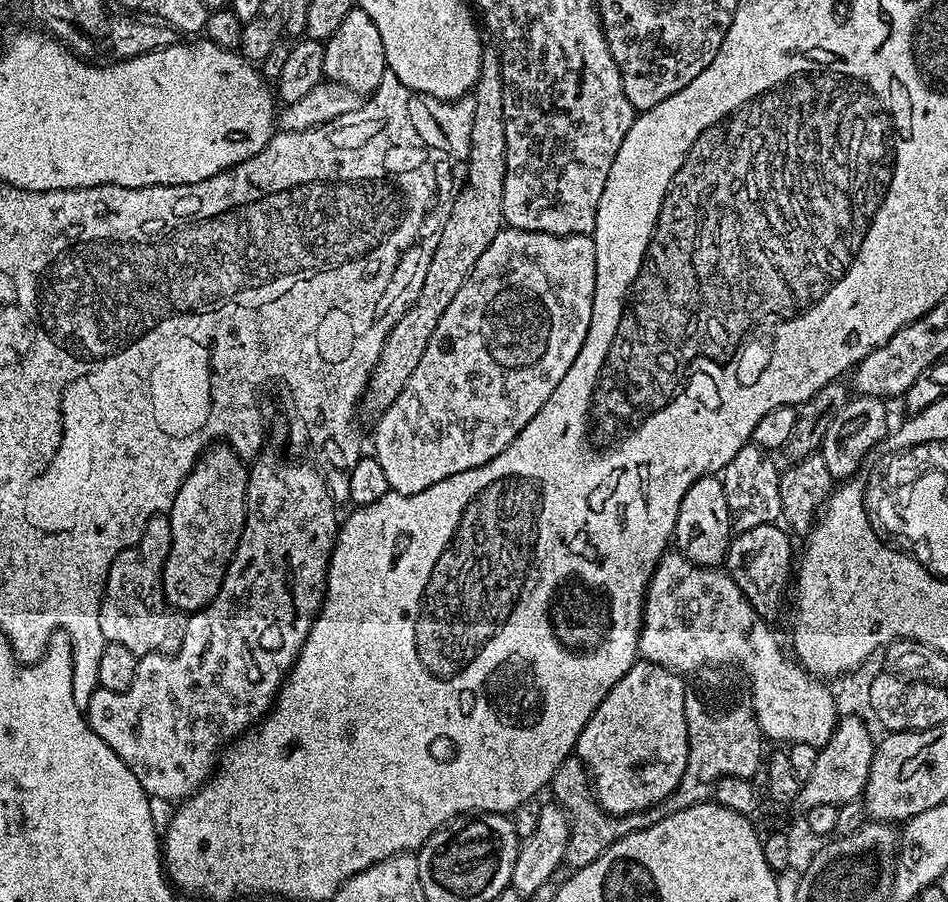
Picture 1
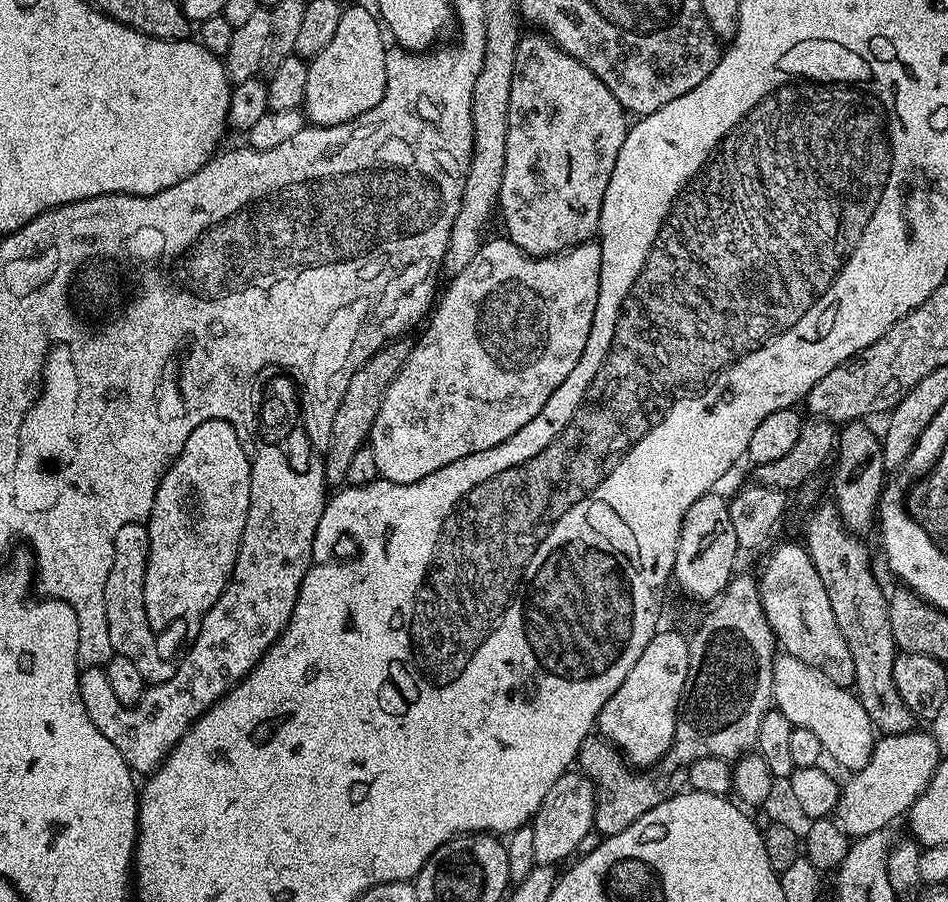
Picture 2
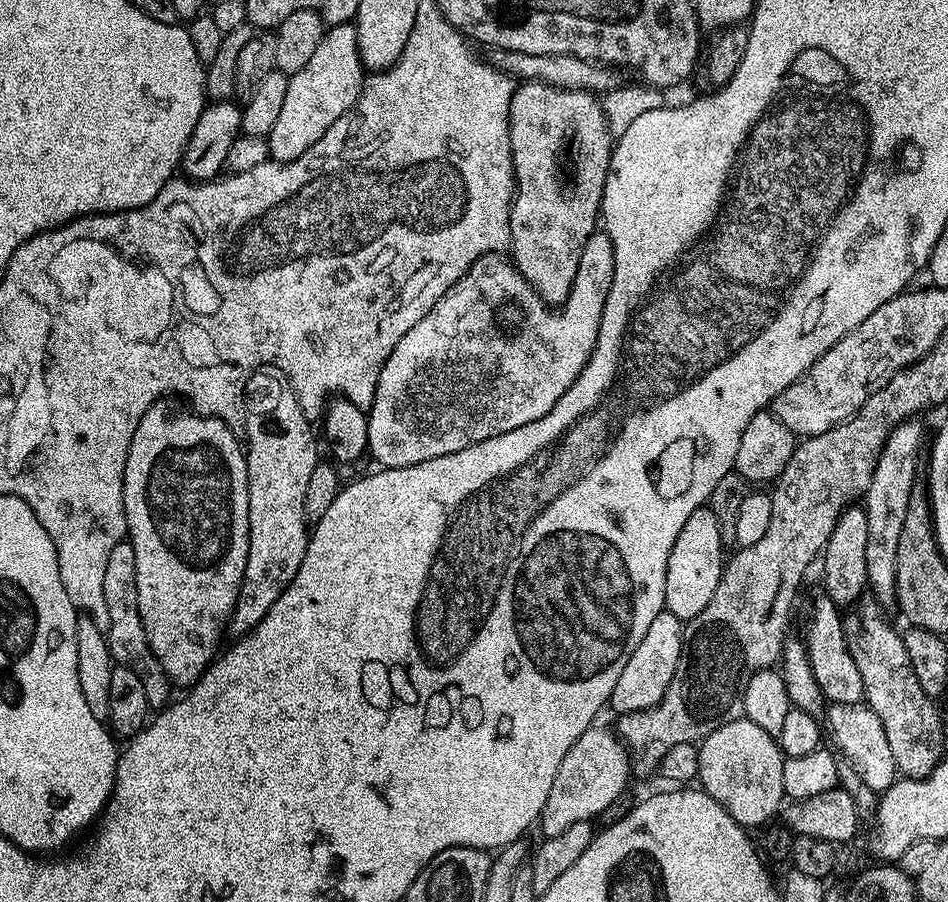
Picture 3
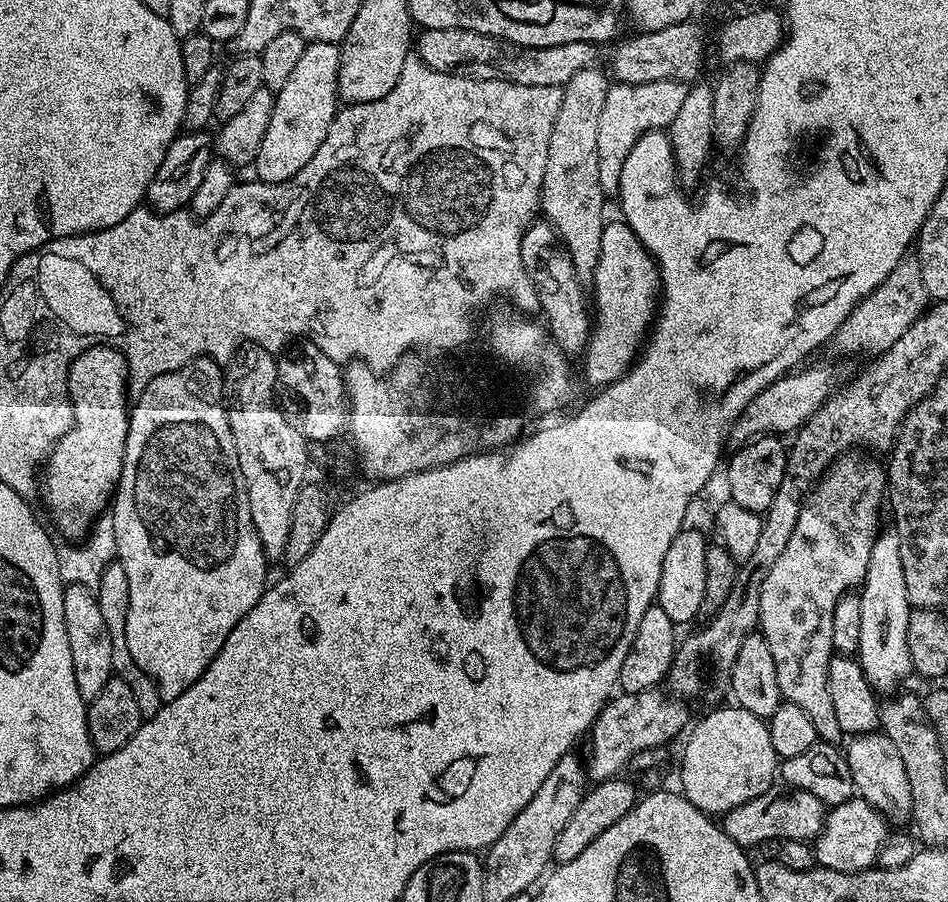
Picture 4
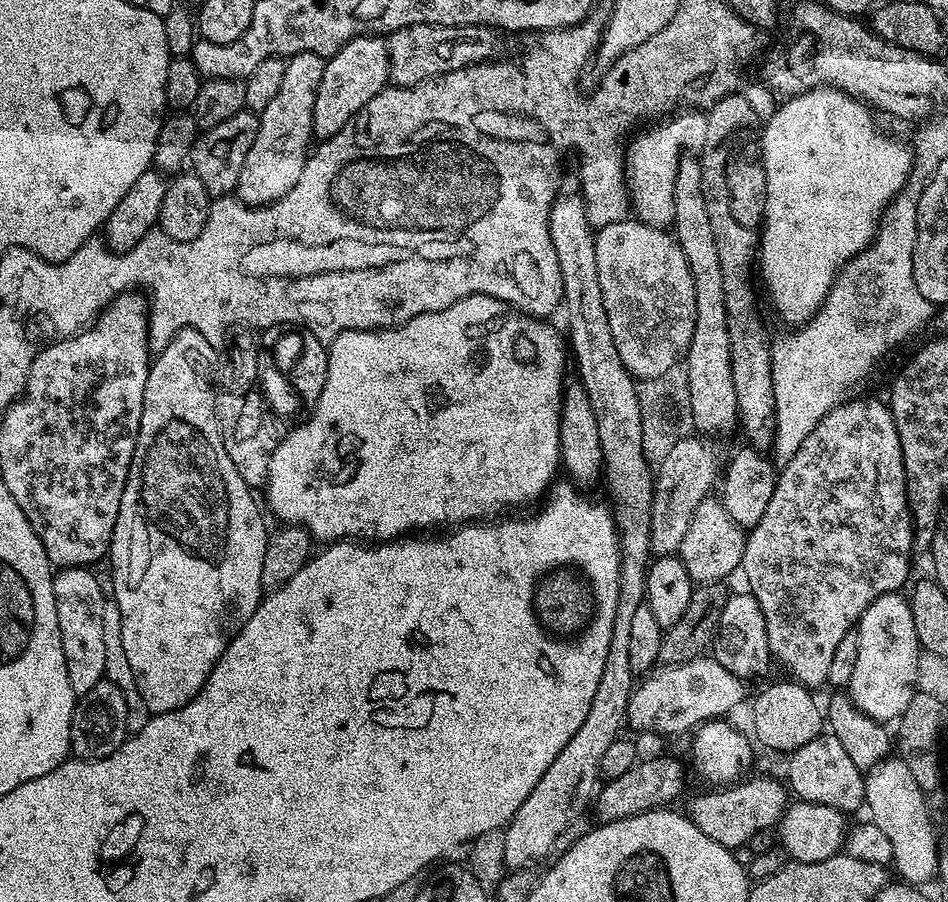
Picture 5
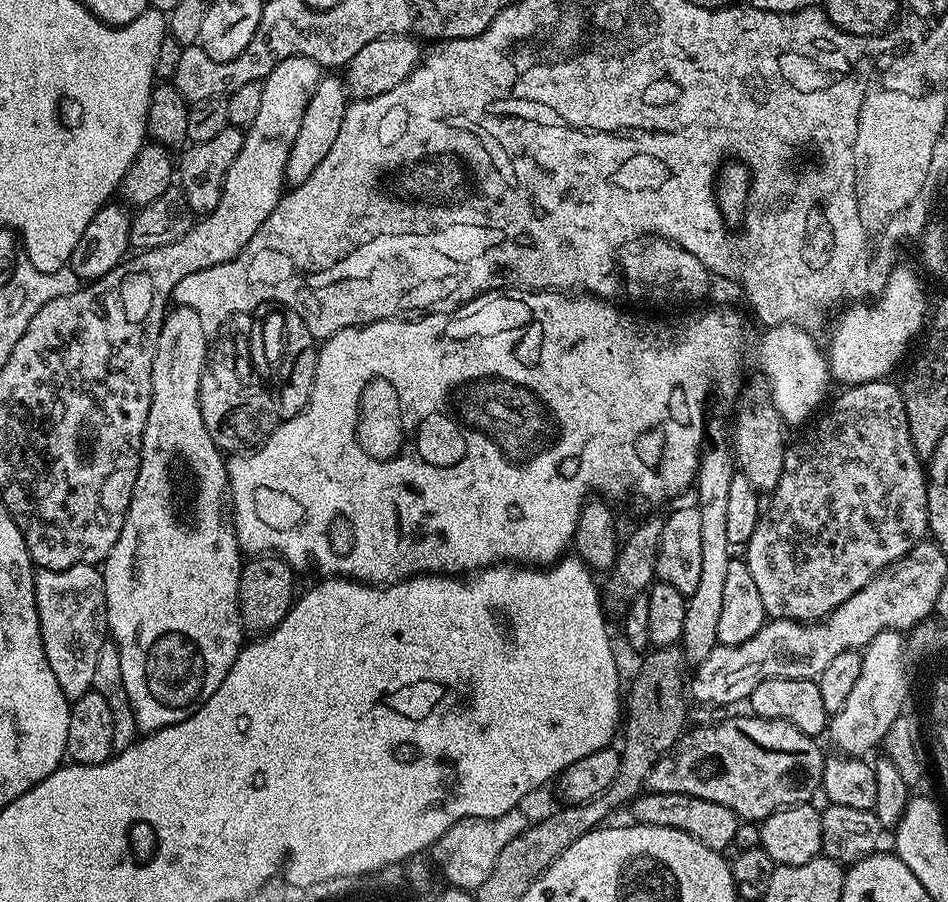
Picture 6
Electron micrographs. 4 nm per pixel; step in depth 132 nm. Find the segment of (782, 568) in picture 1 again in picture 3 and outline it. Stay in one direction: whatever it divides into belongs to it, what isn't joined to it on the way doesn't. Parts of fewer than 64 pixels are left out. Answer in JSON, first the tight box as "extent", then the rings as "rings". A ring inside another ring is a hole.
{"extent":[802,594,864,704],"rings":[[[820,594],[813,602],[812,609],[808,612],[808,621],[804,624],[802,639],[808,649],[808,661],[814,670],[814,678],[825,701],[833,704],[861,703],[864,700],[862,674],[858,674],[858,666],[854,666],[854,658],[850,658],[841,609],[827,594]]]}

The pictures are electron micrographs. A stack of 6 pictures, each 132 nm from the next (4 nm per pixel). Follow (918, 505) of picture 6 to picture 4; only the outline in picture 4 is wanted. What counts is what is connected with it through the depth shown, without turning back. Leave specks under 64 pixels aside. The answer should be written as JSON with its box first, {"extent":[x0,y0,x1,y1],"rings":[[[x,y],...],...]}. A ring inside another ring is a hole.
{"extent":[758,454,886,745],"rings":[[[845,454],[820,477],[816,487],[808,493],[800,507],[798,522],[790,542],[774,558],[774,566],[766,574],[760,587],[760,622],[758,631],[766,638],[770,654],[774,654],[774,666],[778,678],[778,690],[787,703],[800,707],[814,722],[817,737],[823,743],[839,745],[846,734],[838,726],[834,701],[828,689],[828,667],[833,658],[832,629],[834,606],[853,590],[859,589],[870,566],[870,552],[882,531],[880,511],[886,508],[886,468],[883,463],[871,460],[871,455]]]}

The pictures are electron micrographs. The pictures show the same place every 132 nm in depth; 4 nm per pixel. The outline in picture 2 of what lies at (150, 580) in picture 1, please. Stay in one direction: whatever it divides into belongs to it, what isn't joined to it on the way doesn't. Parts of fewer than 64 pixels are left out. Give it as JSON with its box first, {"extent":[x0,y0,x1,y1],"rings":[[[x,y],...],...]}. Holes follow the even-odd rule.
{"extent":[106,523,173,686],"rings":[[[147,523],[127,524],[114,534],[114,562],[110,562],[110,574],[106,577],[106,626],[110,630],[110,646],[113,653],[122,658],[130,658],[130,662],[142,673],[145,685],[151,686],[166,682],[172,676],[173,661],[160,657],[160,648],[156,645],[158,633],[152,629],[146,618],[146,602],[144,601],[144,579],[146,578],[146,562],[150,552],[150,534]]]}

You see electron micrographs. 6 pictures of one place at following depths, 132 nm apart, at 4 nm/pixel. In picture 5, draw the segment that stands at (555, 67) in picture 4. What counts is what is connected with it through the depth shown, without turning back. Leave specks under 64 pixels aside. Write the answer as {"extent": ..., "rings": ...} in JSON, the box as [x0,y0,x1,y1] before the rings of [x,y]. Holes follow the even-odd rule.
{"extent":[386,24,497,88],"rings":[[[415,24],[399,28],[386,36],[388,79],[395,87],[412,88],[447,72],[462,70],[468,64],[491,61],[497,55],[496,36],[497,33],[487,26]]]}

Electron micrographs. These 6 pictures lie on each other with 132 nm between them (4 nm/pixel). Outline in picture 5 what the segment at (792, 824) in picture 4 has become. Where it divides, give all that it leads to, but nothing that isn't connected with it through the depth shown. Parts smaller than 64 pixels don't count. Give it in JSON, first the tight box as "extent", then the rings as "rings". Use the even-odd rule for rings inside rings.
{"extent":[686,776,790,850],"rings":[[[756,776],[753,780],[741,779],[731,786],[720,786],[715,790],[706,790],[696,796],[686,807],[686,815],[706,838],[714,838],[718,846],[740,850],[747,845],[750,838],[760,830],[775,829],[784,817],[790,803],[790,792],[783,783],[771,780],[768,776]]]}

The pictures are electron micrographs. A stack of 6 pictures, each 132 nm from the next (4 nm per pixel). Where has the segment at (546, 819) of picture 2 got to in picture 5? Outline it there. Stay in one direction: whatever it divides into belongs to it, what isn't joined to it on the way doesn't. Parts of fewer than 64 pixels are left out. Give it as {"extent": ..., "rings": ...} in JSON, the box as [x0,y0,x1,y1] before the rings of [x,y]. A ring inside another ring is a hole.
{"extent":[627,655,745,736],"rings":[[[711,655],[695,656],[690,662],[685,664],[670,664],[660,666],[655,669],[654,674],[643,677],[644,680],[635,685],[632,689],[632,697],[628,703],[627,727],[633,728],[636,732],[652,732],[657,728],[660,732],[665,732],[668,736],[676,736],[679,732],[684,732],[687,728],[696,730],[705,721],[712,721],[717,718],[727,717],[727,712],[731,708],[736,708],[744,700],[745,681],[739,680],[726,666],[722,666]]]}

